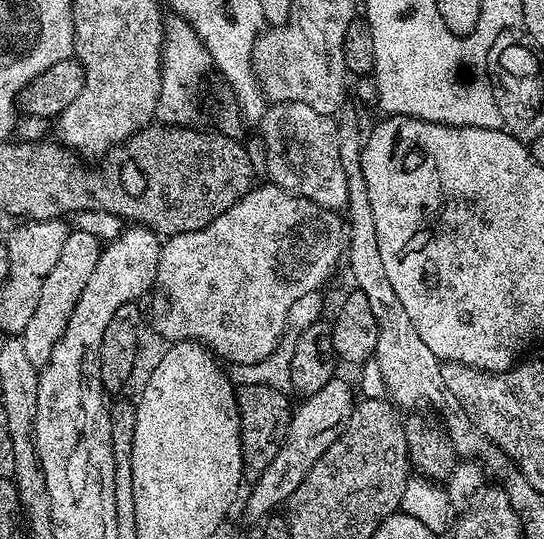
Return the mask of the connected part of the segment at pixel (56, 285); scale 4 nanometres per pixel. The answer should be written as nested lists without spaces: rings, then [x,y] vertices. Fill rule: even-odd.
[[[69,231],[68,237],[62,245],[62,252],[58,256],[58,262],[54,263],[54,268],[46,274],[46,278],[42,282],[34,314],[31,315],[19,337],[26,350],[26,358],[37,370],[44,367],[50,358],[53,346],[66,330],[70,314],[82,294],[82,286],[86,286],[86,278],[90,278],[90,274],[94,274],[94,266],[98,262],[101,251],[101,245],[99,242],[97,244],[94,233]]]

